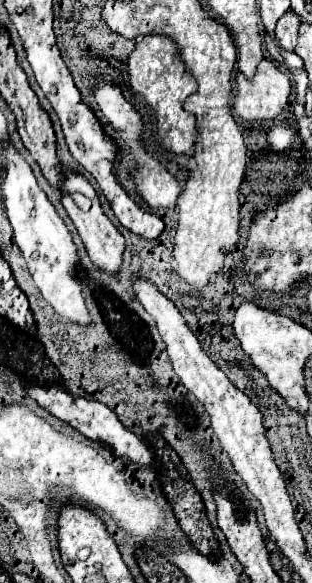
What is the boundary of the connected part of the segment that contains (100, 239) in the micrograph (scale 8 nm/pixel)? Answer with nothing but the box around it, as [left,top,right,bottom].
[61,172,125,276]

